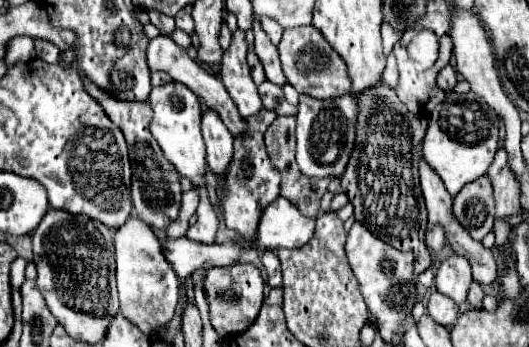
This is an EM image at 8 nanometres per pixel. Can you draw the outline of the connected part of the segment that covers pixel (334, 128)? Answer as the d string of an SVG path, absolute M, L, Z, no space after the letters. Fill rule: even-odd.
M300 95L298 101L298 127L296 127L296 161L308 177L340 177L352 153L354 123L356 123L356 101L352 95L320 101L308 95Z

